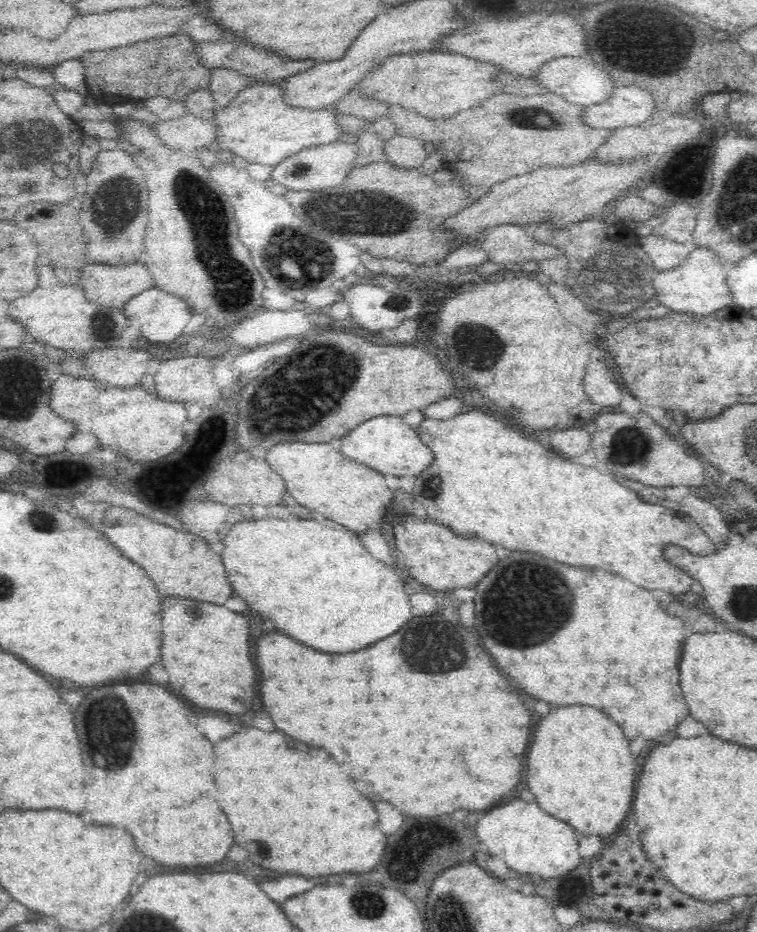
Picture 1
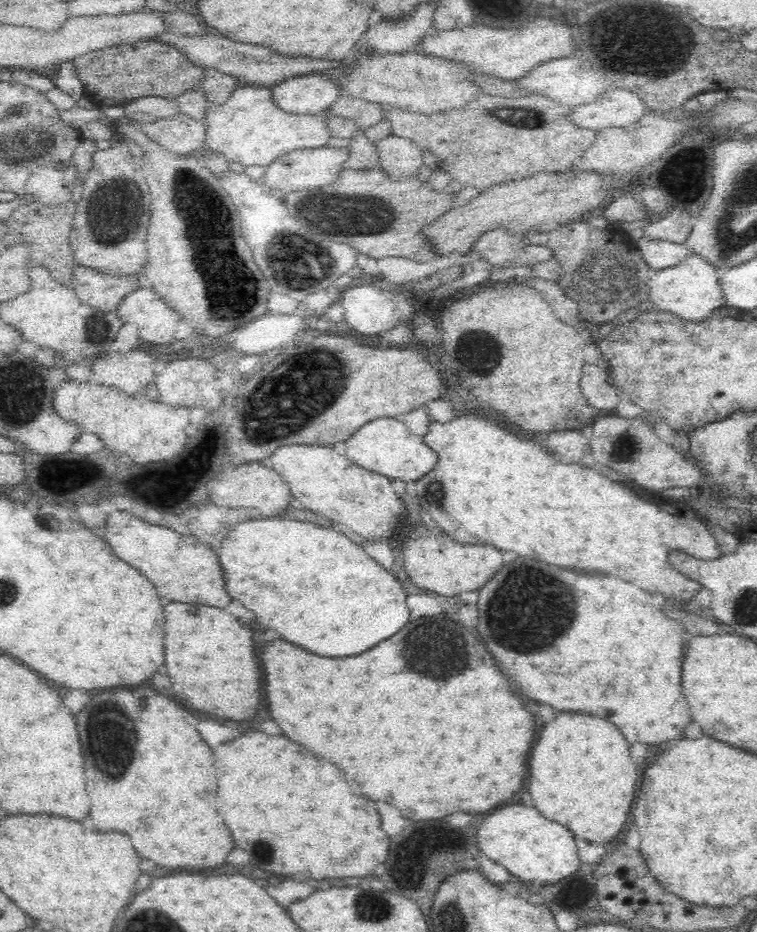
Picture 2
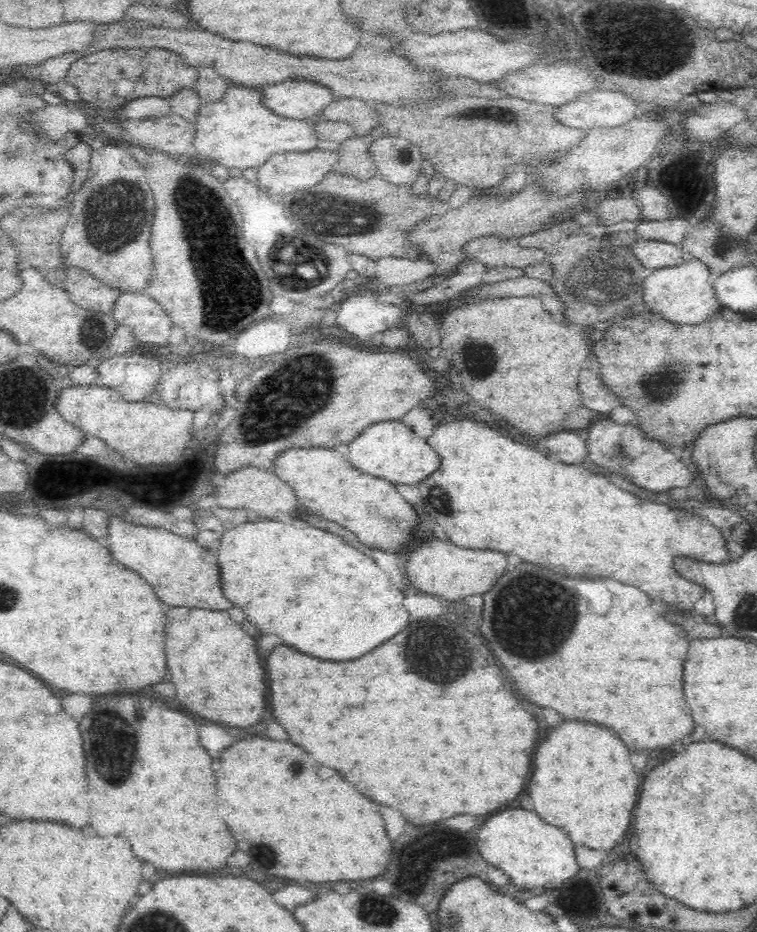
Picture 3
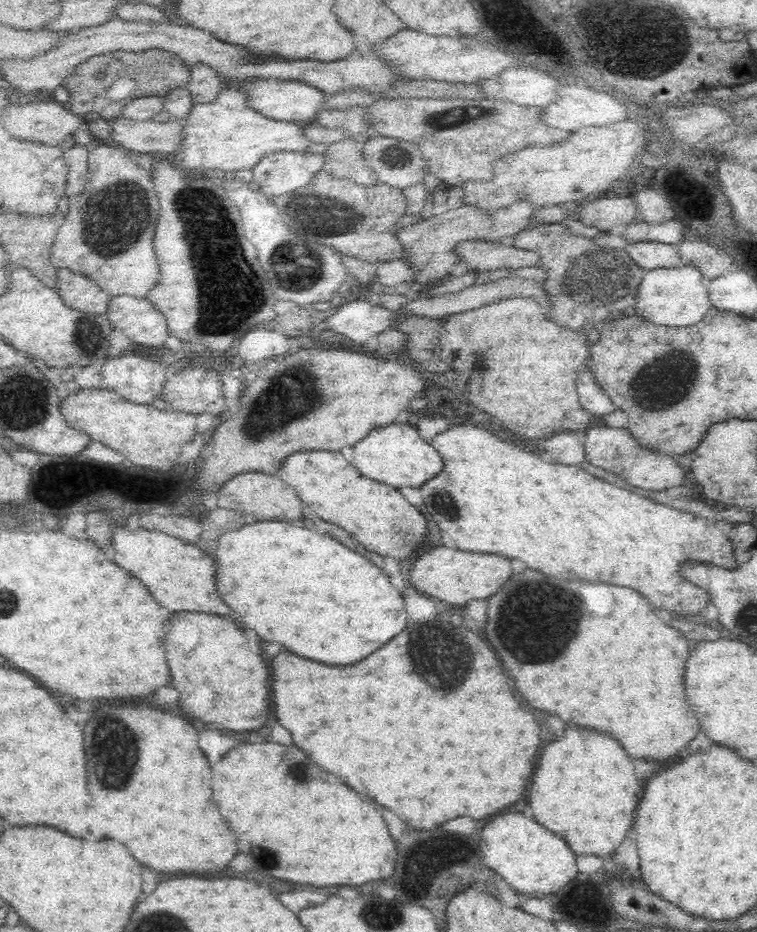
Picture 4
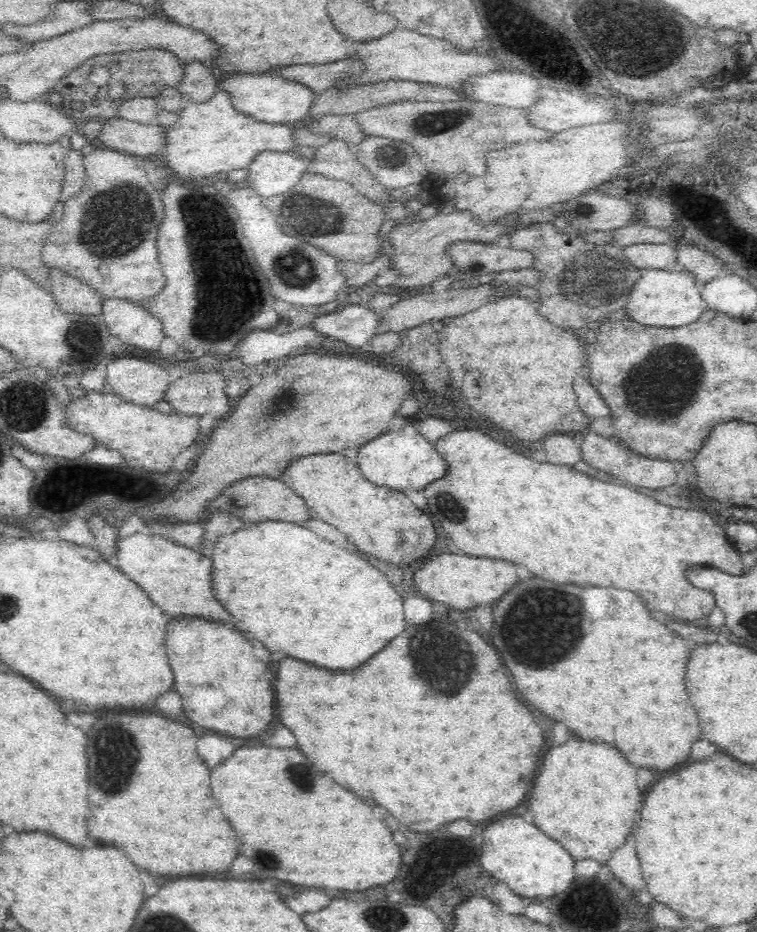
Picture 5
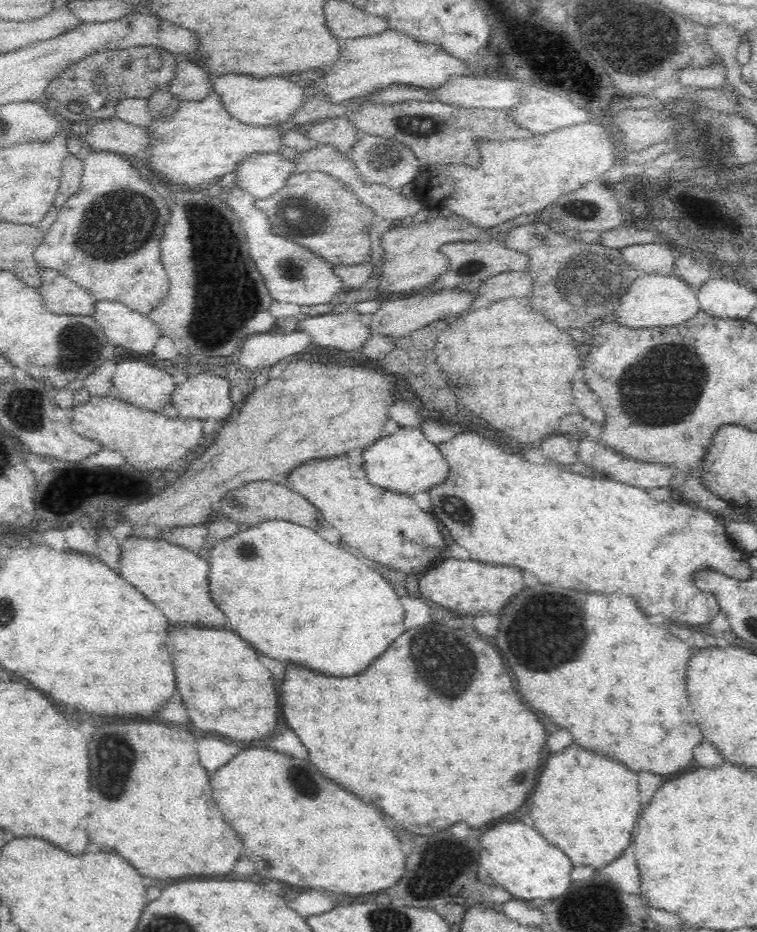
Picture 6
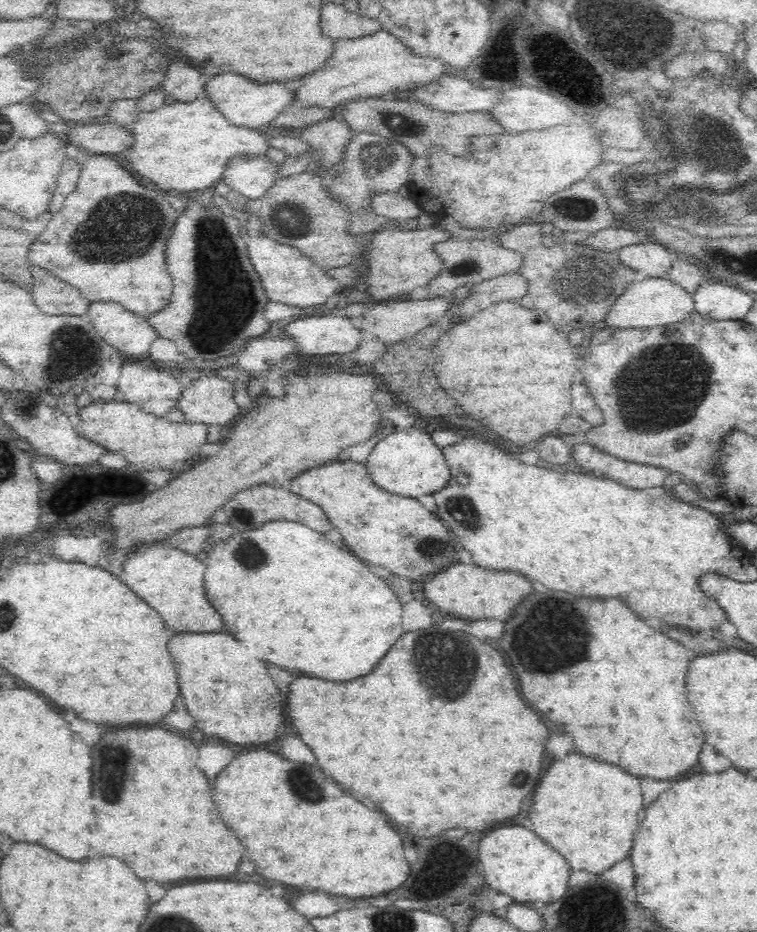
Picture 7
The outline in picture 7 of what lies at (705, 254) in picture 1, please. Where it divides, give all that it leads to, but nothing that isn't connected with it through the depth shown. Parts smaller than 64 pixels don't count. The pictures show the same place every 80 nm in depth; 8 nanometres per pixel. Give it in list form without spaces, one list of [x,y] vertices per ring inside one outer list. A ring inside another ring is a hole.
[[[648,277],[642,281],[633,280],[626,290],[616,299],[612,308],[608,310],[603,321],[610,328],[620,329],[652,329],[653,326],[666,326],[686,320],[695,311],[694,297],[682,286],[677,285],[668,277]]]

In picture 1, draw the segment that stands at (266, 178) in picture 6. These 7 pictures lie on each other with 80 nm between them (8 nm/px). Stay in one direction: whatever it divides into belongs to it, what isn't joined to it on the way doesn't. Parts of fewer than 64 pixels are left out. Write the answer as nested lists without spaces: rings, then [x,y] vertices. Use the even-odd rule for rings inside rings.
[[[336,141],[302,149],[296,154],[288,156],[284,162],[276,164],[271,173],[269,183],[274,188],[282,191],[318,191],[340,186],[340,184],[346,182],[350,170],[354,168],[354,160],[358,156],[358,148],[361,148],[360,142],[346,143],[344,141]]]

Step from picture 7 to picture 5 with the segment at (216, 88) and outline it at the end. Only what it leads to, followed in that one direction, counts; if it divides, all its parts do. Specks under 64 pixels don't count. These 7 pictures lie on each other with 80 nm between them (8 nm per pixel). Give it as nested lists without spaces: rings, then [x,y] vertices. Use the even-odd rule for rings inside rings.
[[[240,73],[219,83],[219,90],[230,93],[238,112],[266,123],[302,123],[314,104],[315,93],[308,86],[282,78],[280,75]]]

